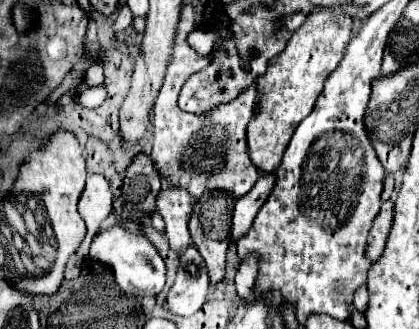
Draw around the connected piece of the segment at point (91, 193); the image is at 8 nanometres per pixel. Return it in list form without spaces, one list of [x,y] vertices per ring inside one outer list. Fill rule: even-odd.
[[[100,174],[88,176],[86,188],[80,196],[78,210],[88,226],[88,234],[84,240],[92,240],[100,222],[104,218],[108,218],[108,214],[112,212],[112,190],[104,176],[100,176]]]

